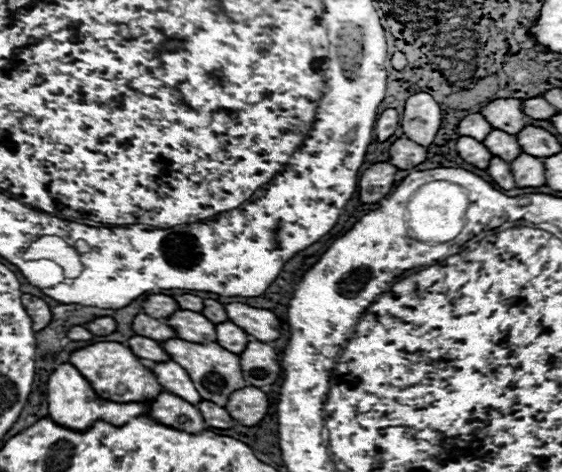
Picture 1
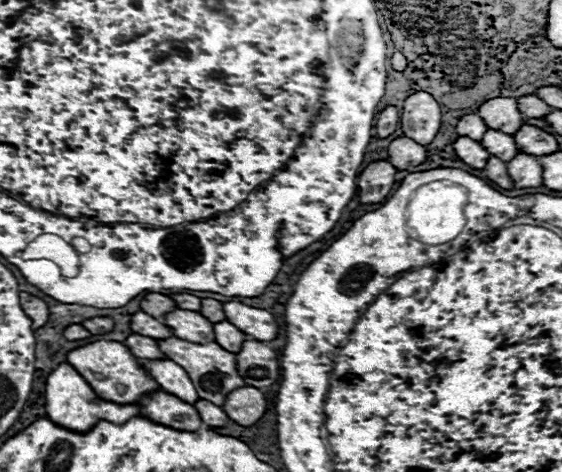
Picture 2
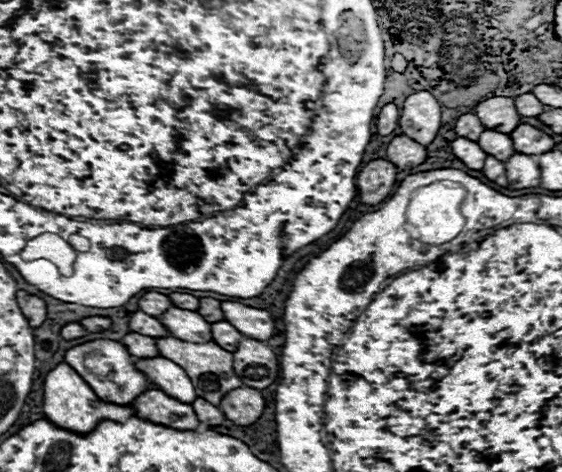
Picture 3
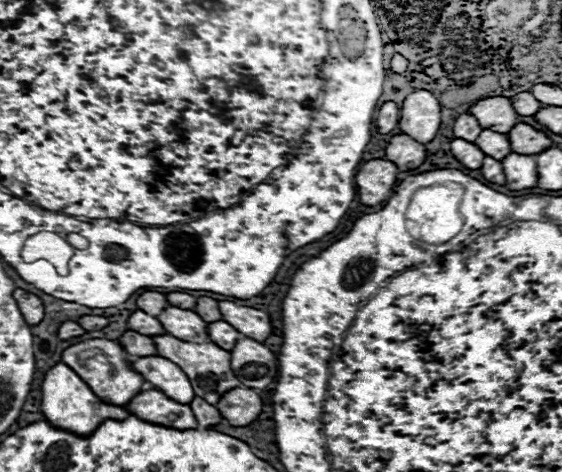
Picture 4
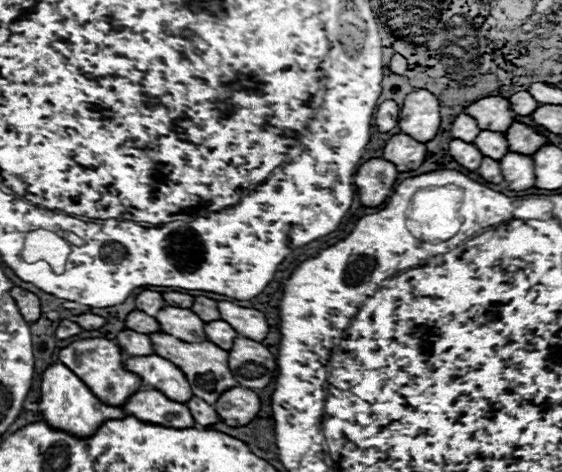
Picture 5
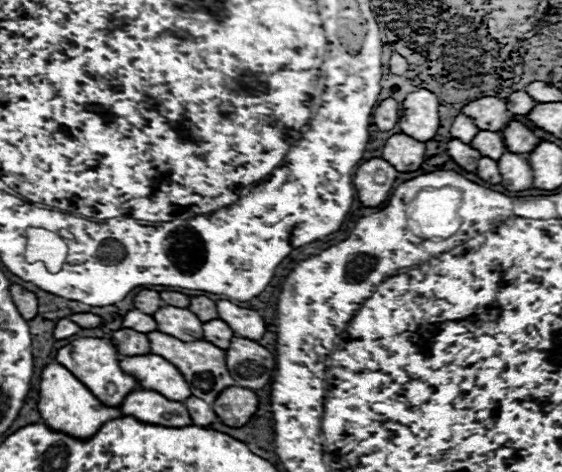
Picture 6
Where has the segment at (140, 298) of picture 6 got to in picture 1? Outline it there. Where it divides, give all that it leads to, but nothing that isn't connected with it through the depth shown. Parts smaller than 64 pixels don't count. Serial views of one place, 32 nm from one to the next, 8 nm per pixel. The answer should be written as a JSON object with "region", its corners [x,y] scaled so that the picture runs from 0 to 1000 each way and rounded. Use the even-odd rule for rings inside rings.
{"region":[[[267,623],[256,644],[253,657],[270,669],[270,674],[299,674],[302,665],[310,665],[313,657],[320,657],[317,640],[306,627],[288,627],[288,623]]]}

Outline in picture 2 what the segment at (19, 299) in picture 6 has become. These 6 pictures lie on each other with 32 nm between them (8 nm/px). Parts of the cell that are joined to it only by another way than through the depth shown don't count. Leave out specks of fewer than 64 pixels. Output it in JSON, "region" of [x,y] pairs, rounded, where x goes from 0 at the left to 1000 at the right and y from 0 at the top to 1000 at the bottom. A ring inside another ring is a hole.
{"region":[[[36,619],[36,636],[39,636],[39,653],[46,653],[46,669],[53,669],[53,678],[60,686],[60,699],[75,695],[89,669],[82,640],[57,623],[46,623],[46,619]]]}

